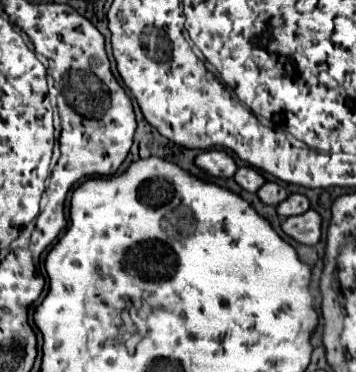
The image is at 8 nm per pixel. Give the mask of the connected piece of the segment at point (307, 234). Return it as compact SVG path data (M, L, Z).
M308 210L298 216L290 216L282 222L282 232L300 244L316 244L320 240L320 214Z

